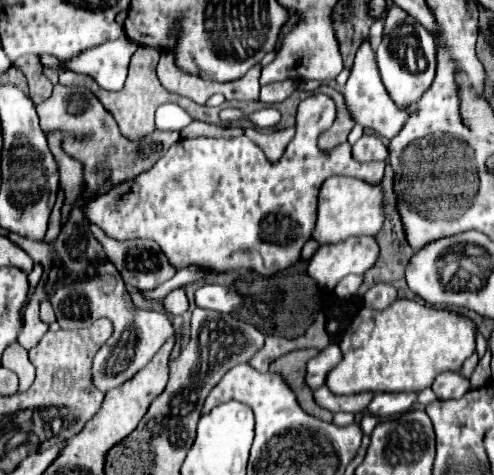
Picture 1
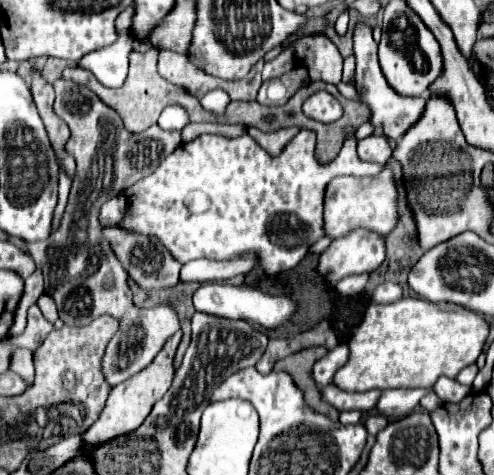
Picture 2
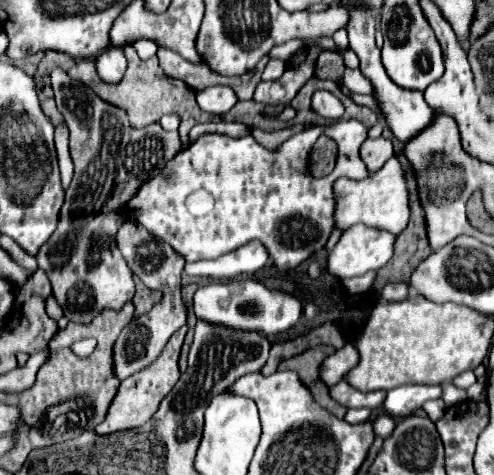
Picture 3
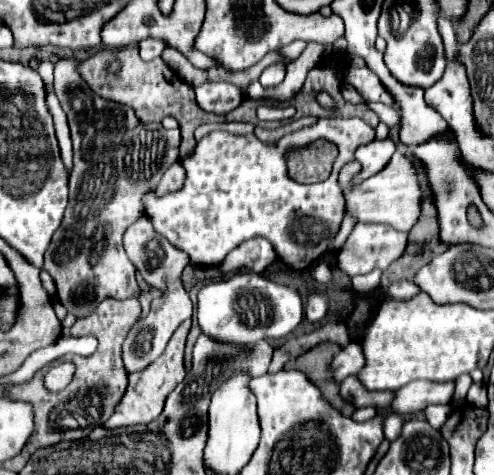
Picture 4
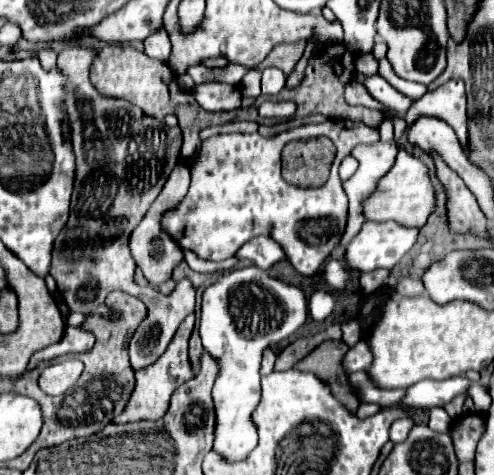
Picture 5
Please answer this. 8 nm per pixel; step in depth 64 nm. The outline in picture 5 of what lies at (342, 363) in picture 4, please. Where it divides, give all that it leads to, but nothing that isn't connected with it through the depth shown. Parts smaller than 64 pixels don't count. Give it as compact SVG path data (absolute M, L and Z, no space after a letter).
M360 340L356 342L344 356L342 364L344 364L344 370L348 374L352 372L360 372L360 370L368 370L368 364L372 362L372 354L368 352L368 344L366 340Z

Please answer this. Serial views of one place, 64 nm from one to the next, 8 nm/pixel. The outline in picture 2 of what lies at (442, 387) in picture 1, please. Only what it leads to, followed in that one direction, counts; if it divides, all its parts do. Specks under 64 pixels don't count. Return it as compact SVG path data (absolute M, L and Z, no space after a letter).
M446 376L438 378L438 382L434 384L434 392L442 402L460 402L466 394L470 394L470 390L470 386L464 386L458 380Z

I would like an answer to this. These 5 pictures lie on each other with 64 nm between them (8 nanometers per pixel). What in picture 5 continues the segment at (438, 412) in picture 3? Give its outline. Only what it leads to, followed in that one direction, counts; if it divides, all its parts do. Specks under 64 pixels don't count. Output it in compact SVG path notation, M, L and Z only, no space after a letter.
M434 406L430 410L428 426L432 430L438 430L438 432L448 432L448 428L450 428L450 416L448 416L448 412L444 408L440 408L440 406Z

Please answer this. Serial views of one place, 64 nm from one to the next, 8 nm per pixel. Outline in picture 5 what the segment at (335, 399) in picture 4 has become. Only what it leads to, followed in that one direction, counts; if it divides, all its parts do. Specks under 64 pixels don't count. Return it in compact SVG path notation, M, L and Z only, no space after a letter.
M326 340L320 346L316 346L306 358L302 358L294 368L300 372L312 372L314 376L318 376L320 380L324 380L330 390L332 396L350 412L356 412L358 408L358 396L354 394L354 390L348 386L346 374L342 370L342 356L344 352L348 352L348 346L340 340Z

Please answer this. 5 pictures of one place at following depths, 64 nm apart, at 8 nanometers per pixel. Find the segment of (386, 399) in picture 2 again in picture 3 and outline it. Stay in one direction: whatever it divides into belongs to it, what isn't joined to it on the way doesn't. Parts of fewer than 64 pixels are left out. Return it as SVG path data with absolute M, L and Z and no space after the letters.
M400 386L386 394L382 408L392 418L406 418L430 398L440 398L440 386Z

